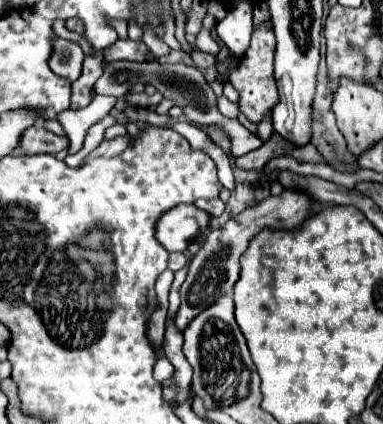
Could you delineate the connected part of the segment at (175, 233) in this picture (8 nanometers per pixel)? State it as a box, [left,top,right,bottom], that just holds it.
[156,204,210,252]

